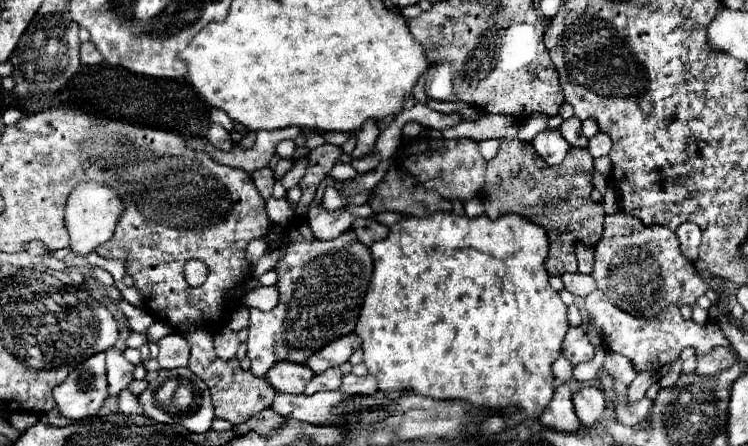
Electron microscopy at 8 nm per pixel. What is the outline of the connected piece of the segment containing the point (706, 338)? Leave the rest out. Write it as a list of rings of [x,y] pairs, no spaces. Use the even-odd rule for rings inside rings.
[[[592,291],[586,297],[586,315],[594,319],[594,325],[598,327],[606,349],[628,357],[638,371],[654,371],[662,365],[668,365],[682,353],[684,347],[696,347],[696,355],[700,357],[716,345],[730,345],[716,323],[708,321],[704,325],[698,325],[694,321],[684,321],[678,307],[674,305],[660,313],[656,319],[632,317],[612,305],[602,291]]]

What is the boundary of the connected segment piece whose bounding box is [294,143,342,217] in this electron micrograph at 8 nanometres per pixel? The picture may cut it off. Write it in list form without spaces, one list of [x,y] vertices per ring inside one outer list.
[[[328,143],[310,151],[306,175],[298,183],[302,189],[302,199],[300,199],[298,207],[294,207],[294,215],[300,215],[300,217],[306,215],[306,209],[308,209],[318,185],[326,179],[326,175],[330,175],[330,169],[340,161],[340,155],[342,155],[342,149],[336,145],[328,145]]]

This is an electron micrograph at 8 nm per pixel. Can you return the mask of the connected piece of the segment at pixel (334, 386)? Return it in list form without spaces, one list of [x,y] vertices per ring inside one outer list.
[[[326,369],[320,375],[314,375],[312,381],[306,387],[306,395],[314,395],[318,391],[338,391],[342,383],[342,373],[340,369]]]

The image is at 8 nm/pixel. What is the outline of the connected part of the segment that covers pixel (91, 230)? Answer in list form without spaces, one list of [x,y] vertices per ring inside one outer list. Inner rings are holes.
[[[96,181],[80,183],[72,189],[66,203],[66,227],[70,233],[70,249],[78,255],[86,255],[94,251],[98,245],[106,243],[116,227],[116,221],[124,215],[124,203],[120,201],[120,195],[114,193],[112,187],[100,185]]]

